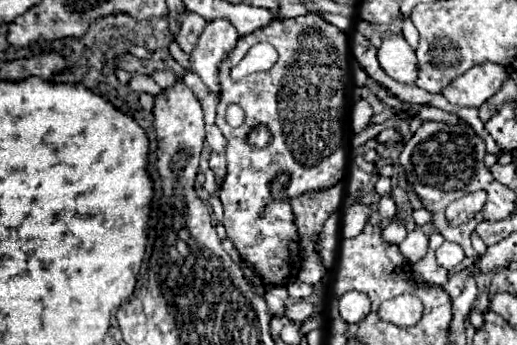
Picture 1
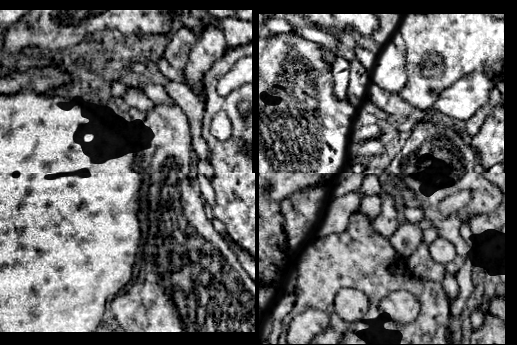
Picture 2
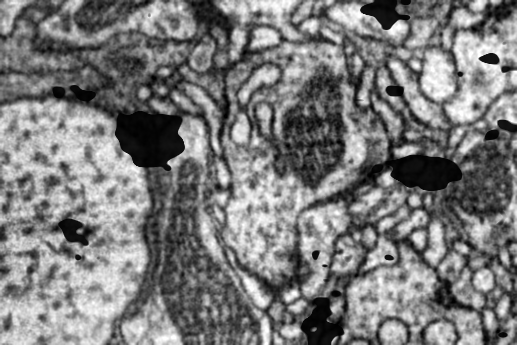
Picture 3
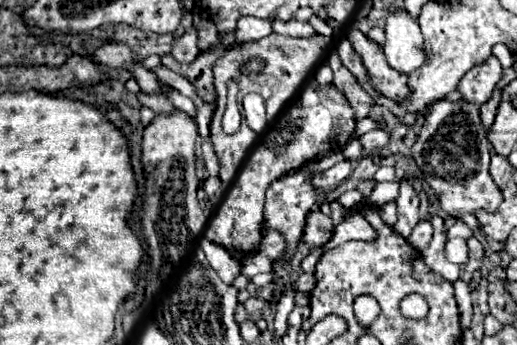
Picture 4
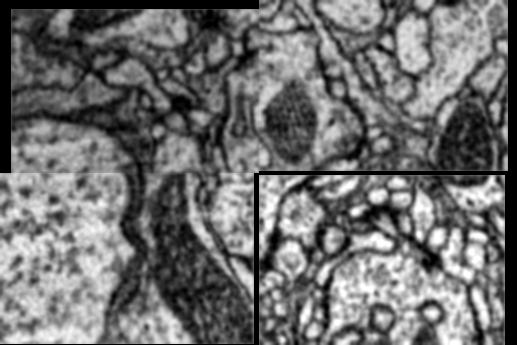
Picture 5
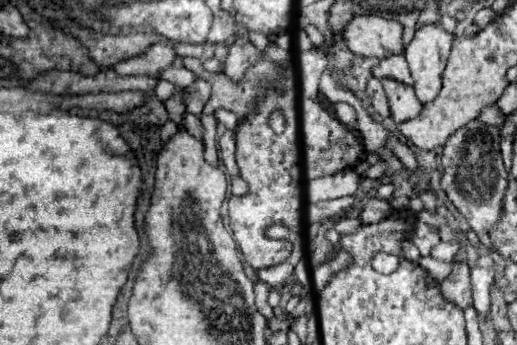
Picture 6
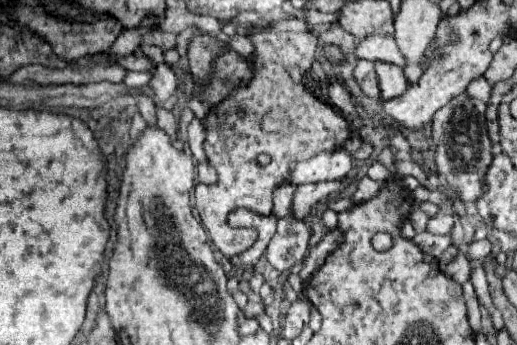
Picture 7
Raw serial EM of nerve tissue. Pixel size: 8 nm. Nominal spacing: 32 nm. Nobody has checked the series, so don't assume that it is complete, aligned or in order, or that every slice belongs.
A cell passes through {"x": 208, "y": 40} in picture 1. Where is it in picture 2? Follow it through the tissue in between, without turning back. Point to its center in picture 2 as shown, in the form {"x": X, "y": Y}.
{"x": 210, "y": 47}

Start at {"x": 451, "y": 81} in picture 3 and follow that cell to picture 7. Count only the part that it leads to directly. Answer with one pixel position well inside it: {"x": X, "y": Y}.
{"x": 417, "y": 25}

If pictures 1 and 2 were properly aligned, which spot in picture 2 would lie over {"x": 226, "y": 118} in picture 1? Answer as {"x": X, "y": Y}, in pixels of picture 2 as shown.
{"x": 213, "y": 129}

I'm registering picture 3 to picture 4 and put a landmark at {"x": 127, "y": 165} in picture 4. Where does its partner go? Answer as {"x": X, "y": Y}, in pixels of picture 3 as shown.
{"x": 139, "y": 175}

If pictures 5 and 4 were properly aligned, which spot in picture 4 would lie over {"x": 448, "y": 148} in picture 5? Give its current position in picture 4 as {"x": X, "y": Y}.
{"x": 436, "y": 147}

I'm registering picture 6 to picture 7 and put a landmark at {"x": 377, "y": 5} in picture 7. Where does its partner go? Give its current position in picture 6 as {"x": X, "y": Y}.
{"x": 390, "y": 27}

